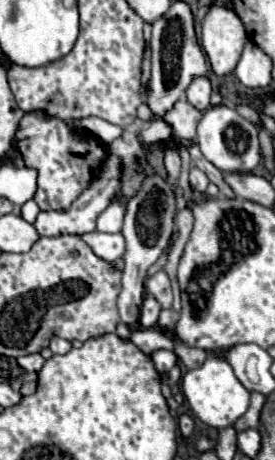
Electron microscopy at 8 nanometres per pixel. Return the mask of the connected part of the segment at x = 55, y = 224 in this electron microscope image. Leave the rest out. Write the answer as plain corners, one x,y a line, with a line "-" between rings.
113,155
109,161
103,161
101,171
91,179
89,189
83,191
83,195
79,195
69,211
41,211
33,223
33,227
37,229
37,233
41,237
59,237
59,235
85,235
85,233
93,233
97,231
97,217
107,209
115,189
119,187
119,159

